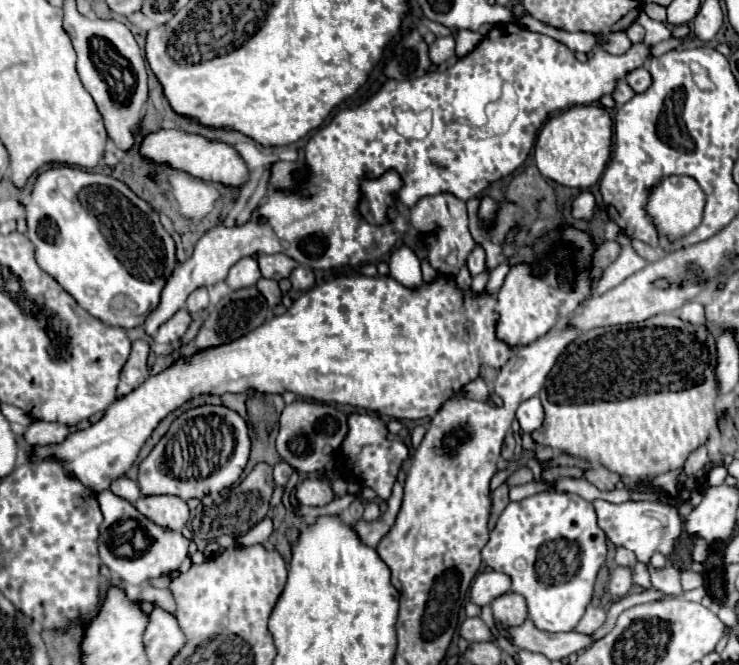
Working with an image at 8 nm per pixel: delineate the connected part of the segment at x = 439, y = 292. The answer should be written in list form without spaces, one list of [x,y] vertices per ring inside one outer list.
[[[438,274],[434,282],[422,282],[422,286],[418,288],[406,288],[402,286],[400,282],[396,282],[392,276],[340,276],[340,278],[334,278],[330,282],[324,282],[320,286],[314,286],[310,288],[308,292],[304,292],[298,300],[294,300],[294,304],[282,314],[282,316],[274,316],[272,320],[266,320],[262,326],[258,326],[258,330],[252,330],[250,334],[230,342],[230,344],[224,344],[220,348],[210,348],[210,350],[204,350],[204,352],[198,352],[190,358],[184,358],[184,360],[178,360],[174,366],[170,366],[168,370],[156,374],[156,376],[150,376],[144,384],[140,384],[136,390],[132,390],[128,396],[122,396],[120,400],[116,400],[112,406],[108,406],[104,418],[96,424],[92,424],[88,430],[78,430],[74,434],[70,434],[62,444],[54,444],[54,446],[34,446],[34,456],[32,460],[38,462],[38,460],[48,460],[50,456],[56,456],[62,460],[64,468],[68,474],[76,476],[78,480],[82,480],[90,490],[94,492],[100,492],[100,490],[106,490],[110,488],[110,484],[126,474],[126,470],[132,466],[132,462],[136,460],[140,448],[144,446],[144,442],[148,440],[148,436],[152,434],[152,430],[158,426],[158,422],[168,414],[172,412],[174,408],[182,406],[186,400],[190,400],[192,396],[198,396],[198,394],[224,394],[224,392],[244,392],[248,388],[256,388],[258,392],[266,392],[266,394],[284,394],[286,390],[298,394],[298,396],[304,396],[304,398],[312,398],[316,402],[336,402],[336,404],[348,404],[348,406],[354,406],[354,408],[362,408],[362,410],[370,410],[370,412],[378,412],[378,414],[384,414],[388,418],[394,418],[394,420],[420,420],[420,418],[428,418],[428,416],[434,416],[446,400],[450,400],[454,394],[460,394],[464,392],[464,386],[476,378],[480,378],[482,374],[482,368],[488,366],[490,370],[500,370],[508,360],[510,356],[514,354],[514,348],[512,346],[506,346],[506,342],[498,340],[496,336],[496,324],[498,324],[498,298],[496,294],[488,294],[486,290],[484,292],[472,292],[470,288],[466,290],[460,290],[454,276],[442,276]]]

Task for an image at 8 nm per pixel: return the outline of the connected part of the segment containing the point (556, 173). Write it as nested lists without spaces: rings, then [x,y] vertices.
[[[598,104],[572,106],[552,116],[538,134],[534,146],[534,160],[544,178],[550,178],[570,188],[590,188],[596,184],[610,158],[612,120],[606,108]]]

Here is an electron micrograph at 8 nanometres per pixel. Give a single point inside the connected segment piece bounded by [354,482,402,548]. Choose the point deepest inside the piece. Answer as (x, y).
(370, 533)

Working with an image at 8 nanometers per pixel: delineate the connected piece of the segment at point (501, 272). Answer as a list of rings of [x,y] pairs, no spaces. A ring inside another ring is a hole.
[[[508,262],[498,264],[498,266],[492,270],[492,274],[490,274],[490,278],[488,278],[488,284],[486,284],[486,286],[488,286],[488,292],[496,292],[496,290],[502,286],[508,270],[510,270],[510,264],[508,264]]]

